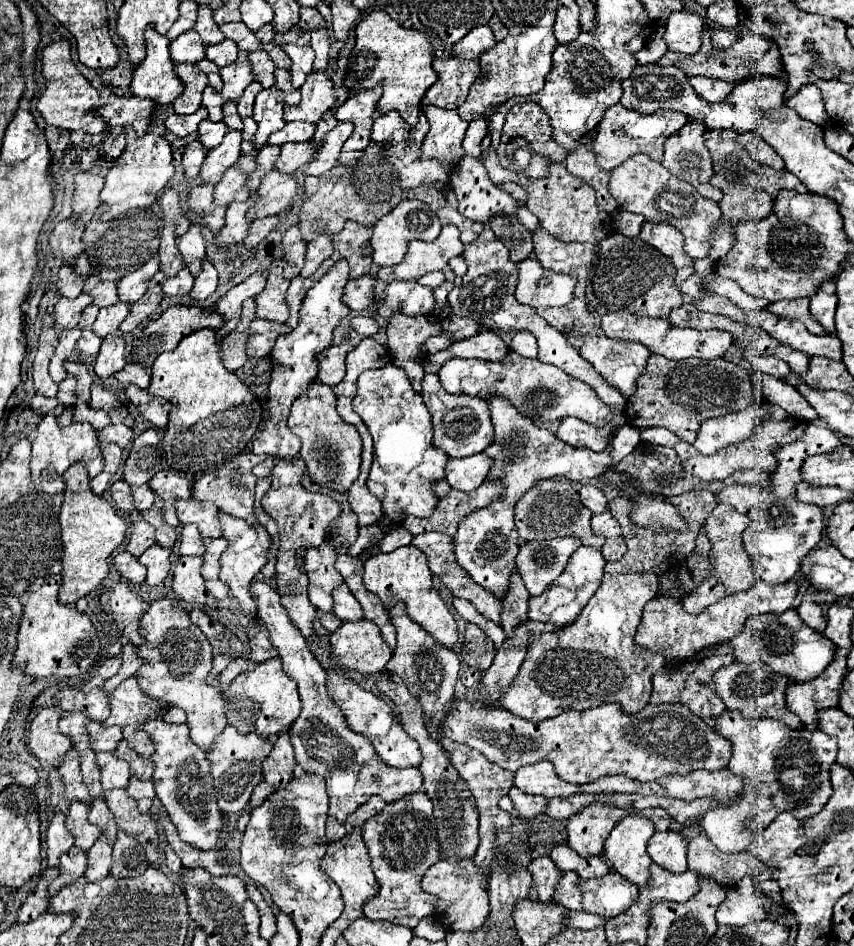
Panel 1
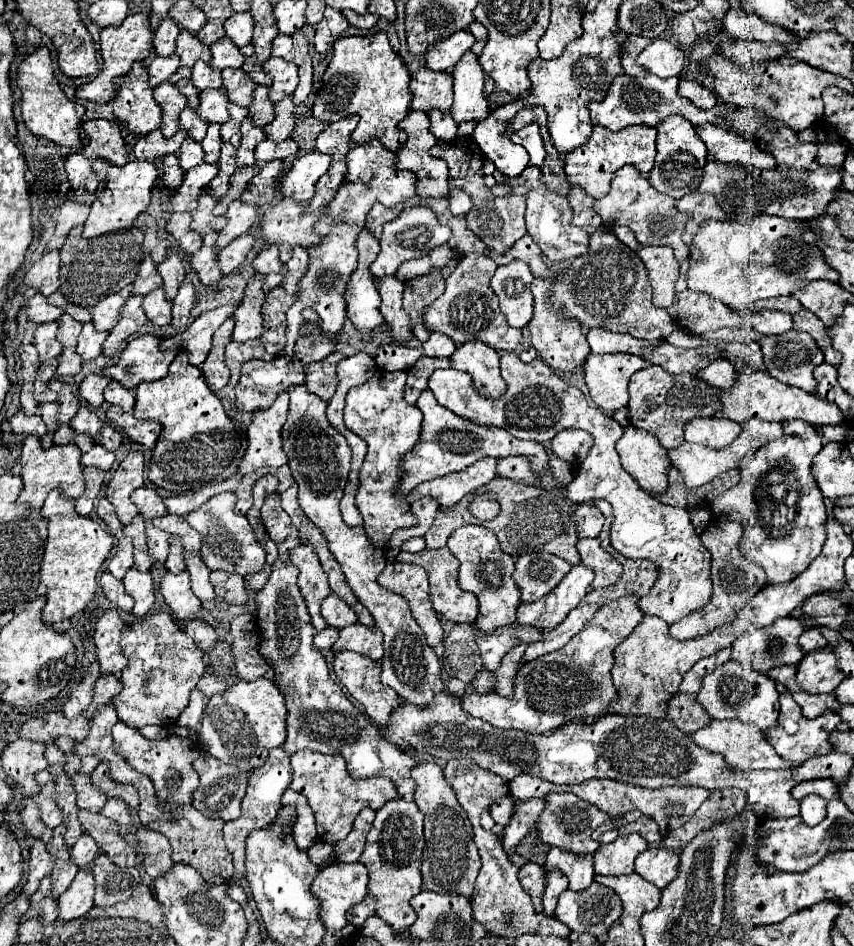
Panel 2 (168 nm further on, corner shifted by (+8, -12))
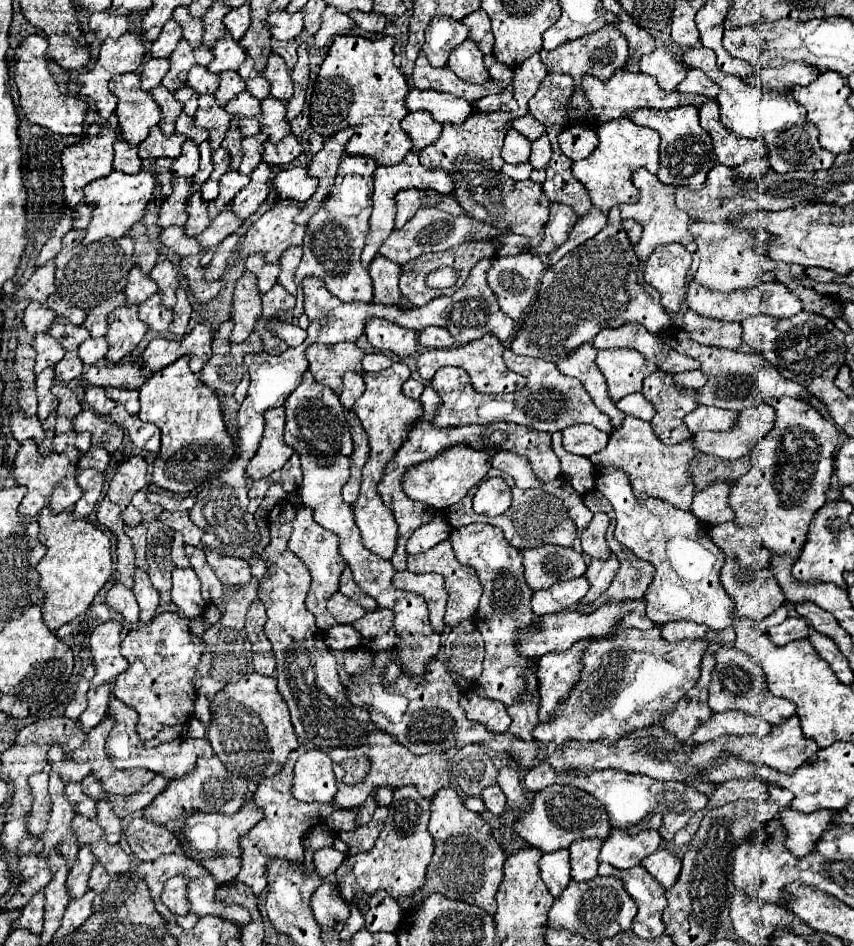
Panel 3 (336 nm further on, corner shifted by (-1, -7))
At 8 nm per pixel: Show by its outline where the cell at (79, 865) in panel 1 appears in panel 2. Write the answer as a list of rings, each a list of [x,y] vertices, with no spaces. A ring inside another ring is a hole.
[[[45,876],[39,884],[39,890],[29,898],[29,910],[23,914],[23,920],[29,918],[37,918],[41,920],[41,924],[53,924],[53,920],[57,918],[59,906],[57,900],[51,898],[51,880],[49,876]]]

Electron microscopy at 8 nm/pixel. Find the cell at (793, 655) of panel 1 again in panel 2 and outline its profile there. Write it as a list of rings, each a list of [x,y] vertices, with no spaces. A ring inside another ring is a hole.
[[[791,616],[779,618],[771,626],[759,628],[755,632],[747,632],[741,638],[737,638],[731,646],[733,648],[731,658],[741,664],[751,664],[755,670],[759,670],[763,674],[781,664],[797,664],[803,658],[803,650],[799,648],[799,642],[797,642],[797,638],[803,634],[803,630],[805,628],[797,618],[791,618]]]

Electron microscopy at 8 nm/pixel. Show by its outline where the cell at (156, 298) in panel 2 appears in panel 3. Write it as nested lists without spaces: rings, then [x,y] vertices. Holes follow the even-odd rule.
[[[156,293],[140,303],[140,319],[154,331],[166,331],[174,319],[174,313],[162,305],[160,293]]]

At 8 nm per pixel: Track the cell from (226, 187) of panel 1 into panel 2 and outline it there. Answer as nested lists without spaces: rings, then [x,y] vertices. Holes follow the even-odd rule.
[[[205,192],[205,194],[199,196],[199,206],[193,212],[191,230],[195,230],[195,232],[205,236],[207,232],[219,232],[227,224],[225,216],[213,216],[215,204],[217,204],[217,200],[211,194]]]

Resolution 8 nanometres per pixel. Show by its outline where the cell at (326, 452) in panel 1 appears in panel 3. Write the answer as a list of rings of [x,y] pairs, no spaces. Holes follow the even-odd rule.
[[[310,371],[304,373],[302,383],[286,399],[284,439],[290,447],[294,447],[294,451],[300,455],[302,461],[304,481],[300,485],[300,497],[304,505],[314,511],[312,517],[318,525],[338,535],[340,555],[350,565],[354,581],[362,587],[362,591],[374,597],[380,607],[386,607],[394,613],[396,651],[398,651],[400,665],[408,675],[422,677],[430,659],[434,659],[438,653],[440,635],[436,635],[430,627],[428,607],[424,597],[394,589],[392,578],[396,571],[392,563],[368,551],[360,541],[360,531],[354,521],[354,509],[342,499],[342,487],[350,477],[350,455],[354,451],[350,427],[344,419],[344,411],[338,401],[338,395],[330,387],[318,383]]]

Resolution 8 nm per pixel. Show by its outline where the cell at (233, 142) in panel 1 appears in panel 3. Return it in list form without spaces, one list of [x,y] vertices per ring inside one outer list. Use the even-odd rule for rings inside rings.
[[[180,177],[174,183],[174,191],[170,197],[166,197],[166,201],[160,207],[160,217],[158,217],[158,225],[170,227],[170,225],[184,225],[188,221],[188,199],[192,193],[192,177]]]

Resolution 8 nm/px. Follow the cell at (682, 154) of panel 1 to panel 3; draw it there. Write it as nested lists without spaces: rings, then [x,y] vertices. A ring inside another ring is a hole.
[[[676,107],[676,109],[660,109],[660,111],[634,111],[628,115],[636,125],[644,125],[656,129],[662,137],[660,143],[660,169],[658,179],[672,187],[688,187],[702,189],[708,171],[716,165],[714,149],[710,135],[698,123],[696,107]]]

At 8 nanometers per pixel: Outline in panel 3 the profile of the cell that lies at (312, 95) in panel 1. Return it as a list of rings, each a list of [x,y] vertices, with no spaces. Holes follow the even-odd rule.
[[[266,97],[262,101],[262,115],[260,115],[260,129],[268,135],[270,143],[282,141],[290,133],[290,123],[286,119],[286,103],[280,99]]]

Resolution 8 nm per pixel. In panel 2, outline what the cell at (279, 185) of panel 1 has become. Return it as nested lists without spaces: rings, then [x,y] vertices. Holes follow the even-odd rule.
[[[233,200],[225,212],[227,216],[227,226],[219,232],[219,238],[215,242],[215,250],[219,252],[221,248],[225,248],[231,240],[235,240],[237,236],[245,234],[253,224],[255,224],[255,218],[257,218],[257,212],[259,208],[257,206],[249,206],[249,204],[243,204],[239,200]]]

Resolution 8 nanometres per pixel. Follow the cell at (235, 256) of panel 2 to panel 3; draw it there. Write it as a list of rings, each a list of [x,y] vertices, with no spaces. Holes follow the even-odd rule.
[[[230,235],[228,239],[224,239],[224,243],[220,243],[220,247],[216,249],[210,265],[206,267],[206,279],[208,279],[208,281],[220,279],[220,277],[224,275],[230,259],[232,259],[232,255],[234,255],[234,251],[236,251],[238,241],[240,241],[238,235]]]

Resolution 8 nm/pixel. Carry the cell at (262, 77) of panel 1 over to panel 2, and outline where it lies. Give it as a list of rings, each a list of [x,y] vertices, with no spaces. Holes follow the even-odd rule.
[[[227,68],[221,72],[223,76],[223,90],[227,92],[227,98],[233,102],[233,104],[239,104],[239,106],[247,106],[251,102],[251,92],[255,88],[253,80],[241,70],[233,70],[233,68]]]

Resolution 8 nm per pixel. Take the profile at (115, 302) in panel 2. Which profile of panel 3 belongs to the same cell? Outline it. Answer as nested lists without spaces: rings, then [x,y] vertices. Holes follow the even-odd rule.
[[[118,291],[116,295],[112,295],[110,299],[106,299],[104,303],[100,303],[98,307],[88,311],[88,317],[84,321],[84,327],[90,331],[92,337],[104,337],[108,331],[108,315],[126,303],[126,293]]]

